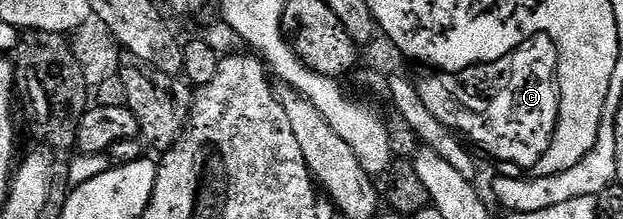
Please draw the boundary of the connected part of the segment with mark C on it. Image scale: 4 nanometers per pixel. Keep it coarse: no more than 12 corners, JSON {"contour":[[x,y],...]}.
{"contour":[[532,36],[483,65],[433,75],[440,120],[497,173],[527,177],[560,113],[556,43]]}

